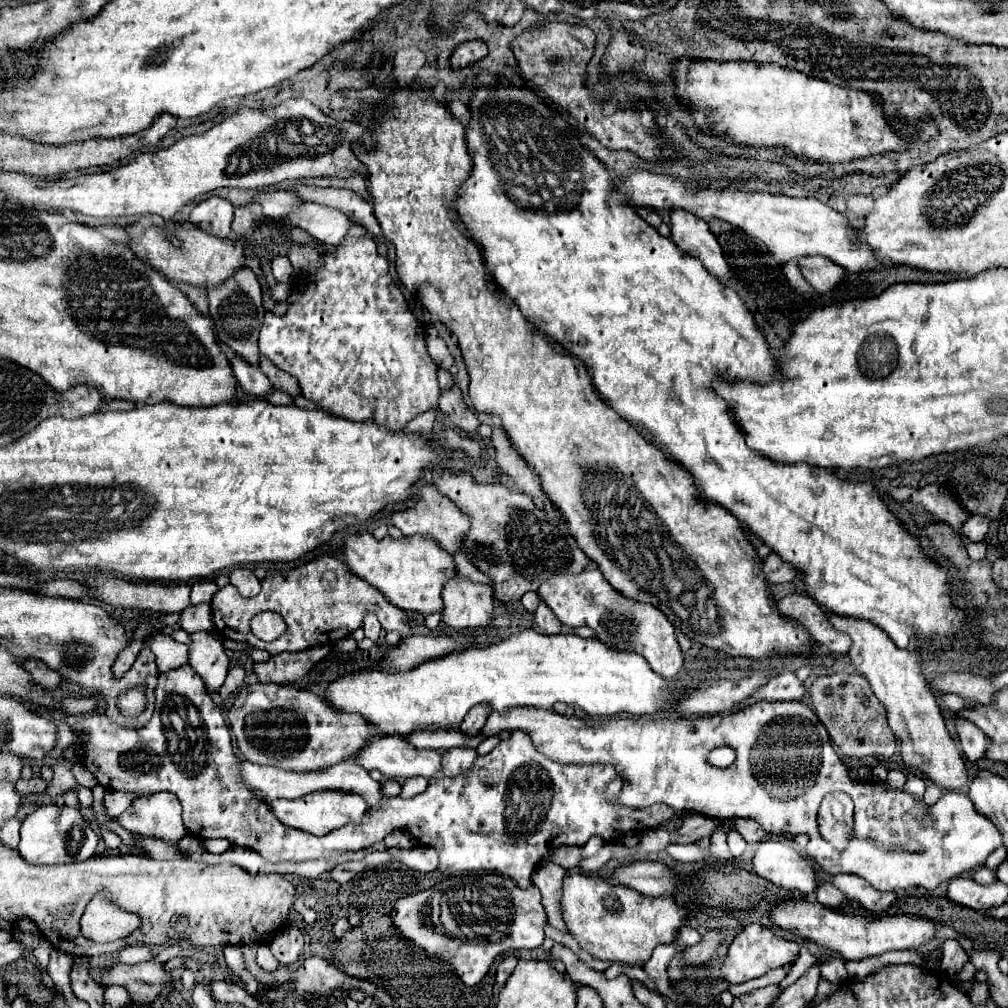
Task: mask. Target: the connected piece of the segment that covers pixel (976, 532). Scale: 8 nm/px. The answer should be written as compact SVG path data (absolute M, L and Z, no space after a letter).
M971 514L961 526L961 534L971 542L979 542L987 534L987 530L989 530L989 520L981 514Z

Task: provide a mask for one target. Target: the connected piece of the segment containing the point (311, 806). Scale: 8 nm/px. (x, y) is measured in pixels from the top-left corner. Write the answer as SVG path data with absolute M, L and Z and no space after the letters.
M319 790L319 792L311 792L303 798L297 800L273 800L269 804L271 812L285 824L291 828L299 828L305 832L311 832L315 836L325 836L327 832L341 828L345 824L361 824L367 806L361 794L353 794L353 792L339 792L339 790Z

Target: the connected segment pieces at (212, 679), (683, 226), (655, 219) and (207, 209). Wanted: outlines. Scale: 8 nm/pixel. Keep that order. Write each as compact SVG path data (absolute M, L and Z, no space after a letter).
M195 632L191 634L191 638L193 638L193 646L189 648L189 664L201 676L205 690L209 694L215 694L227 678L231 660L223 644L217 642L207 632Z
M673 210L671 238L683 252L699 258L707 272L713 274L715 278L719 280L733 278L733 270L729 268L719 242L705 220L699 220L685 210Z
M635 208L635 212L637 212L645 222L649 222L653 228L659 228L661 216L659 216L655 210L649 210L649 208Z
M211 196L193 208L189 220L191 220L191 224L199 224L201 228L205 228L211 234L225 238L231 232L233 206L231 206L231 202L227 202L219 196Z

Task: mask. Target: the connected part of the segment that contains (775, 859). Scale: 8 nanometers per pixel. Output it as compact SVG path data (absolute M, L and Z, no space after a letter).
M761 840L753 856L753 870L757 876L805 896L813 894L817 888L813 864L783 840Z

